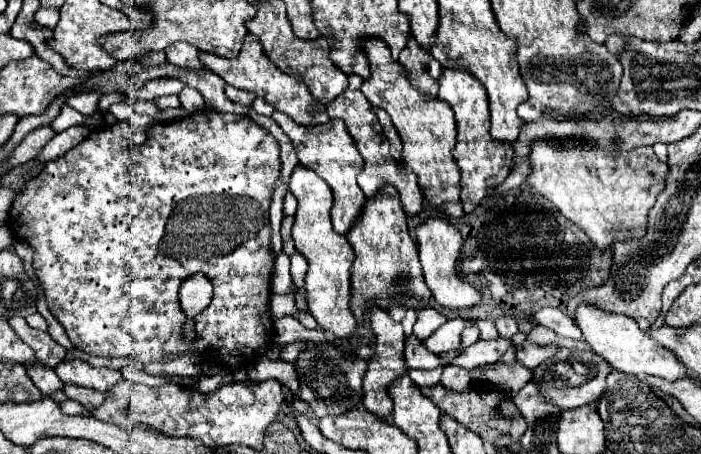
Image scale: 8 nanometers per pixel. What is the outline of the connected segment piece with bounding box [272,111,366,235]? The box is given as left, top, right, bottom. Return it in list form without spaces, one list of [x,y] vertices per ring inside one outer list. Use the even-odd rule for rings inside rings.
[[[278,111],[272,115],[272,119],[290,137],[290,141],[292,141],[292,145],[296,149],[296,155],[300,159],[300,163],[306,165],[306,167],[310,167],[310,169],[314,169],[316,175],[322,177],[330,185],[330,189],[334,193],[332,225],[334,225],[334,231],[338,235],[346,235],[352,229],[352,225],[360,219],[360,213],[364,211],[362,207],[366,205],[366,197],[364,197],[362,189],[356,183],[356,177],[364,171],[362,157],[360,157],[360,153],[358,153],[352,137],[348,135],[344,121],[330,119],[324,125],[302,127],[302,125],[296,125],[292,119],[288,119],[284,113],[278,113]]]

